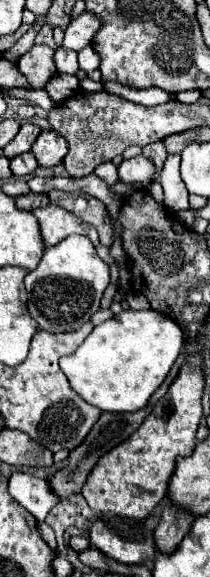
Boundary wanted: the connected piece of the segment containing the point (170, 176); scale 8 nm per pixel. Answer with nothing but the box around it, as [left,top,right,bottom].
[159,154,189,212]

